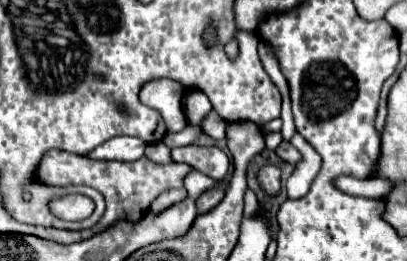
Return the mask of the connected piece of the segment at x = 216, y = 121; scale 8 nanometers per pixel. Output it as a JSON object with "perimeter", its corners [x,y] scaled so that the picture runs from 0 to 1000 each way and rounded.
{"perimeter":[[[521,418],[511,433],[511,448],[501,448],[501,479],[496,487],[496,510],[521,525],[521,533],[550,533],[550,487],[555,487],[555,464]]]}

